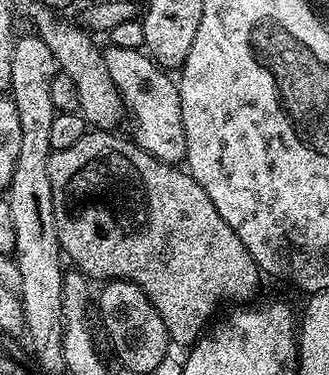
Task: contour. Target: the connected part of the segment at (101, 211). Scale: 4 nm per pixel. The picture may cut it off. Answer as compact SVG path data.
M88 130L73 146L65 146L65 150L52 151L49 158L49 186L53 186L53 214L57 218L57 238L59 247L68 261L72 260L74 267L92 281L106 282L108 280L128 280L141 288L143 293L153 302L157 314L161 314L161 322L165 322L165 330L171 335L171 343L175 346L190 346L203 335L205 329L212 323L211 315L222 304L234 305L236 302L247 302L259 288L261 273L253 254L245 250L245 242L233 234L233 226L217 214L217 206L213 206L213 198L201 190L191 173L174 164L166 164L153 154L141 150L134 139L117 135L114 131Z

